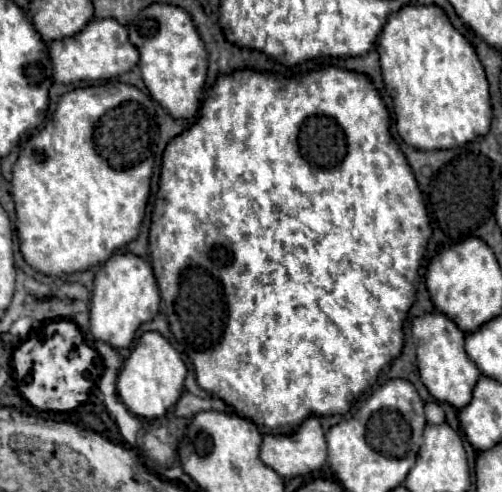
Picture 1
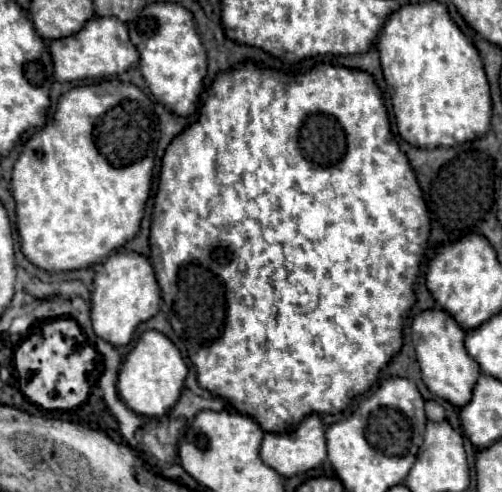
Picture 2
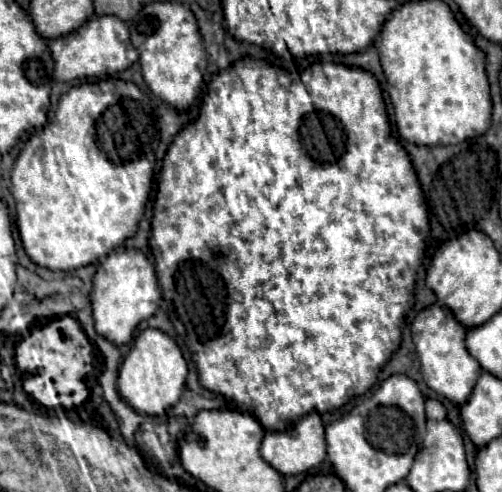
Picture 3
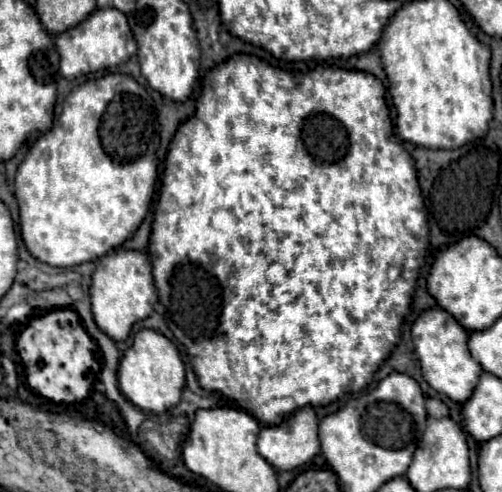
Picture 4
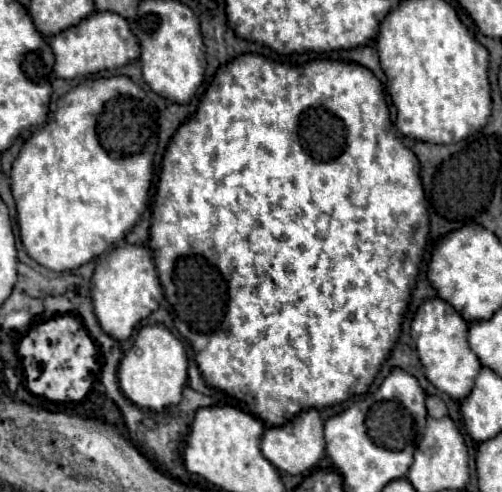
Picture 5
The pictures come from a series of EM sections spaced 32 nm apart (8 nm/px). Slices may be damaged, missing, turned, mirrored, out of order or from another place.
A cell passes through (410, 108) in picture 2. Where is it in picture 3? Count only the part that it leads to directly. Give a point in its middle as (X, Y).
(437, 78)

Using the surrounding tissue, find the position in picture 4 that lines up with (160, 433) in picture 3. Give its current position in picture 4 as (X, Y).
(162, 433)

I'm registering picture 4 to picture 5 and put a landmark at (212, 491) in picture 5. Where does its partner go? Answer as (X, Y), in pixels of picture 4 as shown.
(212, 489)

